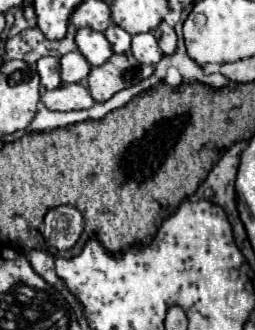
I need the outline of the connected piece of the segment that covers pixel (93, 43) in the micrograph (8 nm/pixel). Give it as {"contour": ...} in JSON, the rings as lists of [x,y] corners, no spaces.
{"contour":[[[80,28],[74,36],[74,42],[90,66],[102,66],[112,56],[112,48],[108,46],[108,40],[102,32]]]}

